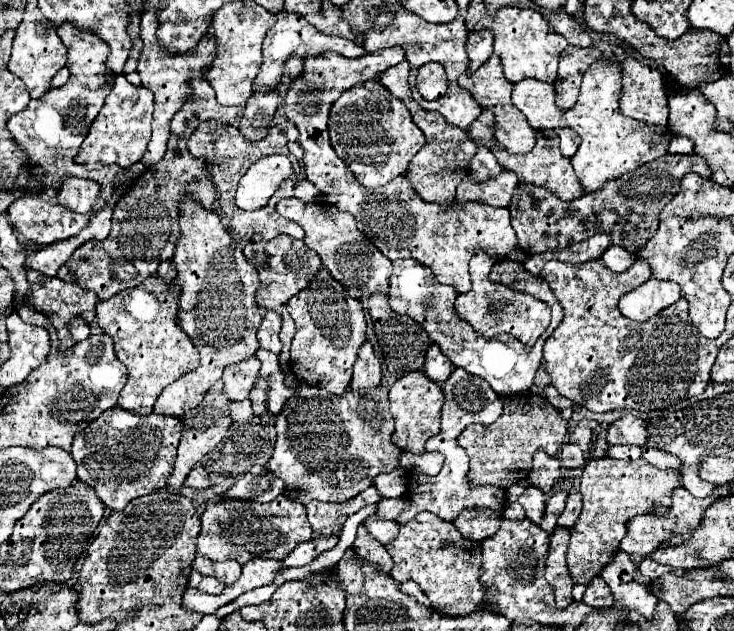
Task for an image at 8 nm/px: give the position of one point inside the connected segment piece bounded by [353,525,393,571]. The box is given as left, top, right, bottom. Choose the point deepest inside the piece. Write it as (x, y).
(368, 548)

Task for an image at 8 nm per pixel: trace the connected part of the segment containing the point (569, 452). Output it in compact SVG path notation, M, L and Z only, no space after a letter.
M567 443L567 445L563 445L563 449L561 449L561 463L563 463L563 467L567 467L567 469L579 469L579 467L583 467L583 465L587 463L587 459L585 459L583 451L579 449L579 445Z

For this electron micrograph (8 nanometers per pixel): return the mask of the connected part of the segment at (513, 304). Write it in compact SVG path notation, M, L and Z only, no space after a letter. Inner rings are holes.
M477 251L477 255L473 255L471 265L469 265L473 287L469 293L463 293L457 297L455 309L465 321L469 321L477 329L477 333L485 335L487 339L495 337L499 333L509 333L509 335L517 337L521 343L525 343L527 347L533 347L535 341L543 335L543 331L551 323L549 305L533 299L531 295L521 295L521 293L511 291L509 287L489 283L489 271L493 265L495 265L495 261L489 255L483 255L483 251Z

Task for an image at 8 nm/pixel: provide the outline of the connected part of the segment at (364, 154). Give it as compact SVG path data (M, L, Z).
M375 81L355 85L339 95L339 99L331 105L331 111L329 111L329 137L331 137L331 145L335 147L335 153L345 161L345 165L349 165L357 181L365 187L383 187L393 177L403 175L411 159L425 145L425 135L413 123L407 107L397 97L393 97L389 91L385 91L381 83L375 83Z

